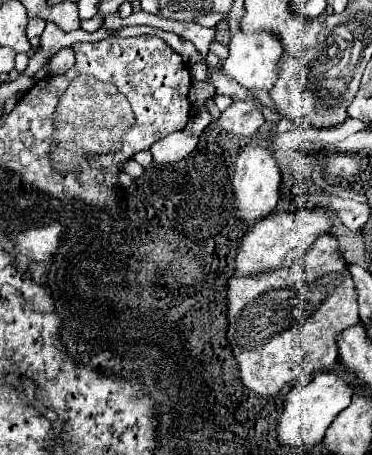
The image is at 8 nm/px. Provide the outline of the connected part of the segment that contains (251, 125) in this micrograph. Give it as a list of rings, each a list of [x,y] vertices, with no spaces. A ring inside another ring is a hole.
[[[235,101],[227,111],[221,113],[217,123],[223,125],[225,131],[251,137],[265,123],[265,117],[253,101]]]

